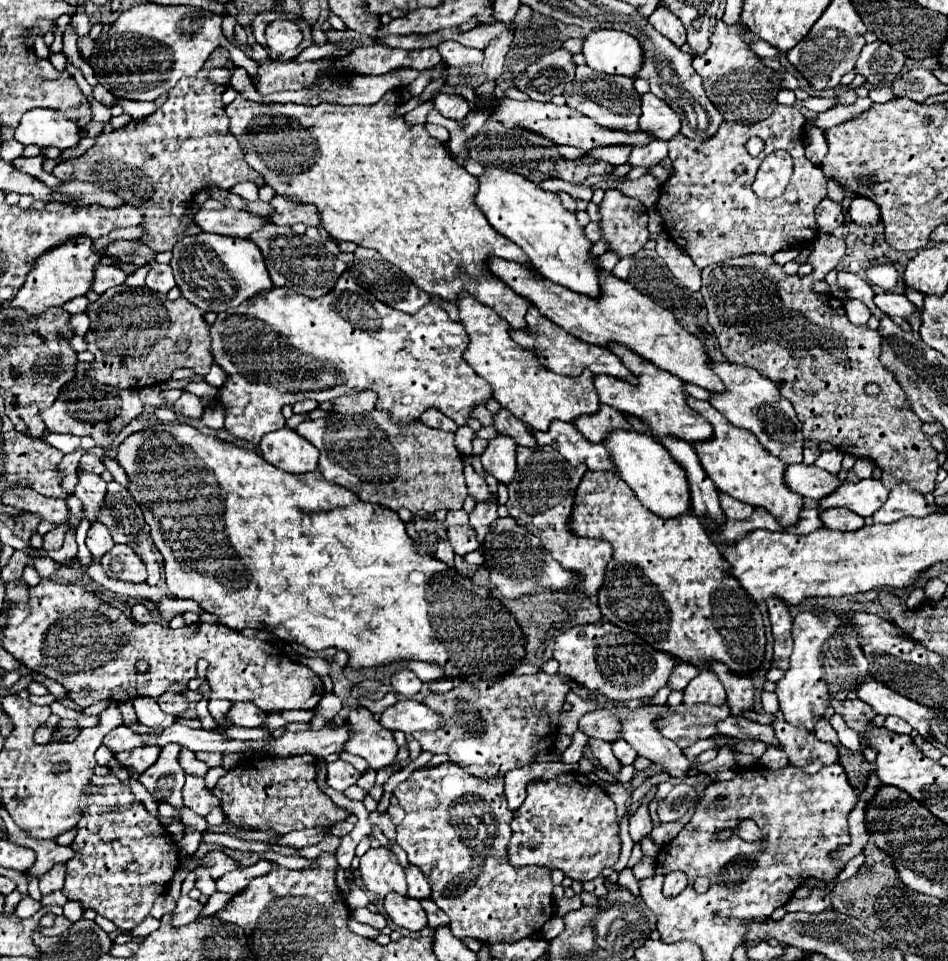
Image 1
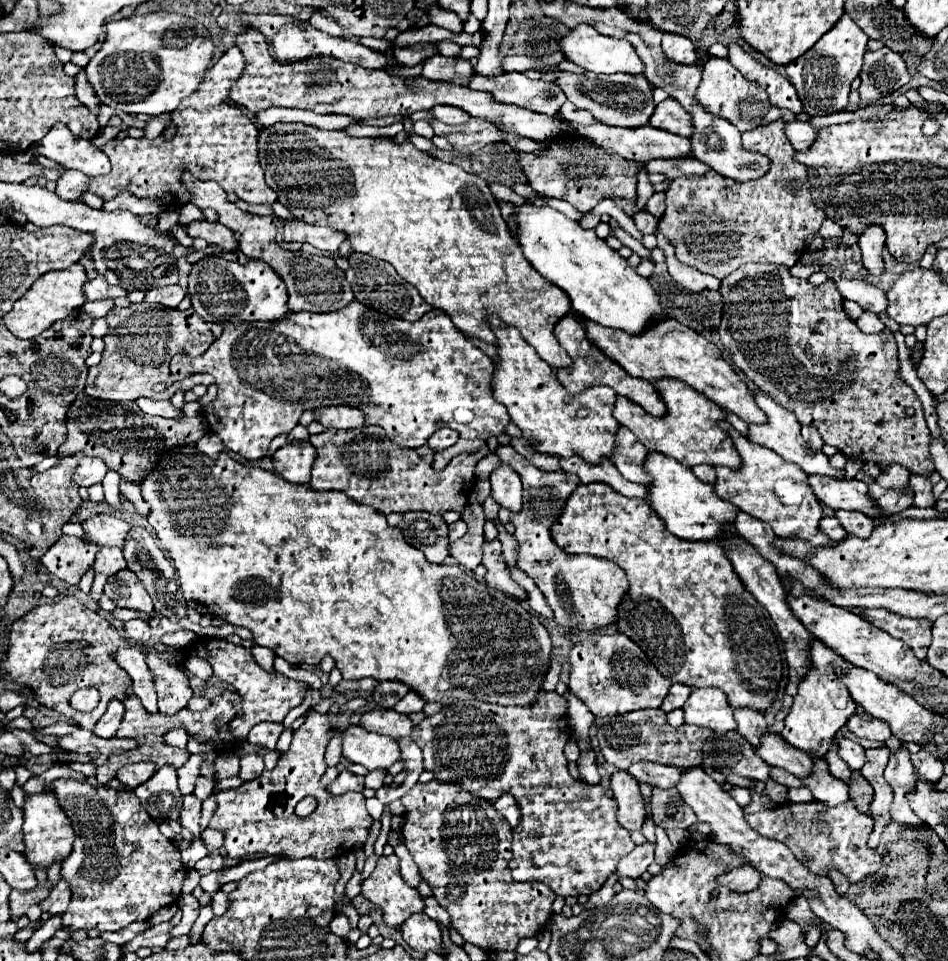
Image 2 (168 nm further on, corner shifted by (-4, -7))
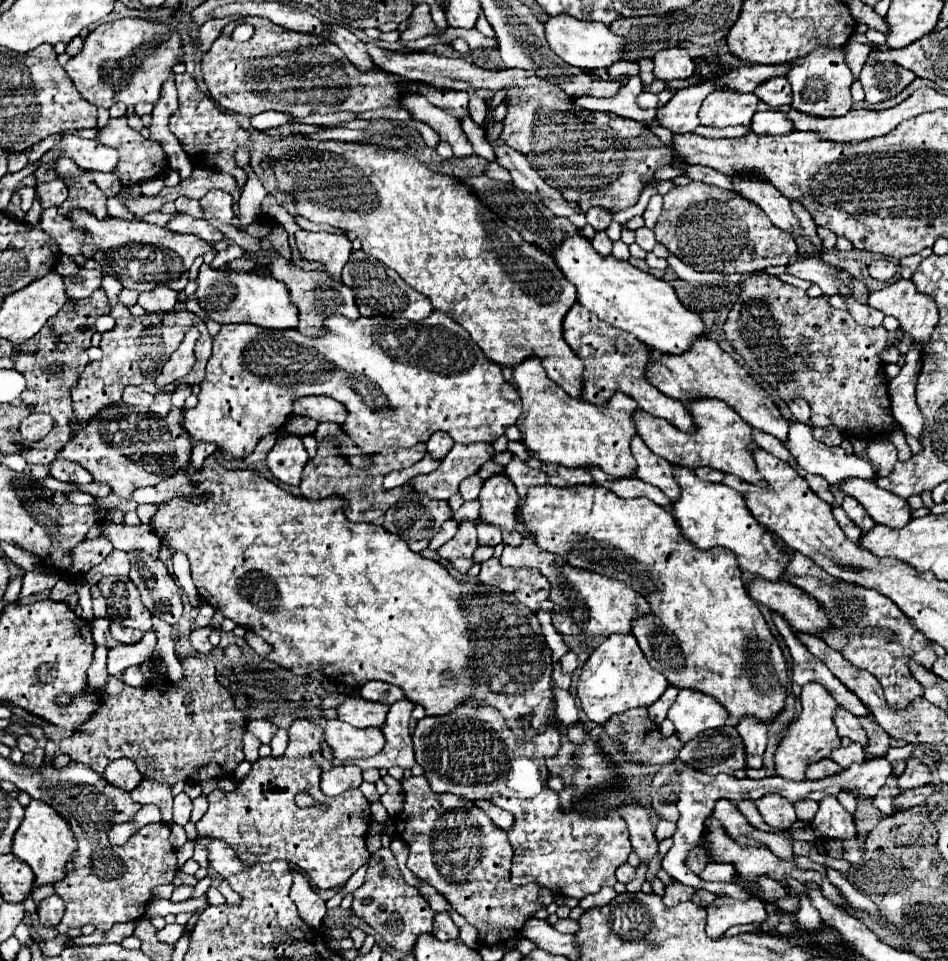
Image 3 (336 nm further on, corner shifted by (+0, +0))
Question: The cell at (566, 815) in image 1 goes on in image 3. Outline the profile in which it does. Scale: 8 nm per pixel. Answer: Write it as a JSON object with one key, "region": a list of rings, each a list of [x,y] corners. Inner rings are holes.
{"region":[[[460,704],[446,716],[424,716],[412,734],[416,762],[424,768],[424,776],[428,778],[434,792],[450,792],[456,796],[464,796],[468,800],[492,800],[496,806],[514,814],[514,826],[508,832],[510,844],[514,848],[510,880],[516,886],[536,882],[540,886],[550,888],[558,896],[572,896],[582,900],[588,894],[596,894],[604,886],[614,886],[614,872],[620,864],[628,860],[632,852],[632,844],[628,840],[626,822],[616,814],[616,810],[608,810],[604,816],[580,812],[580,810],[562,810],[558,792],[548,788],[548,768],[546,760],[556,756],[560,750],[560,730],[556,724],[546,724],[540,732],[532,728],[530,716],[522,718],[524,740],[518,740],[516,734],[508,728],[506,720],[492,706],[472,706]]]}

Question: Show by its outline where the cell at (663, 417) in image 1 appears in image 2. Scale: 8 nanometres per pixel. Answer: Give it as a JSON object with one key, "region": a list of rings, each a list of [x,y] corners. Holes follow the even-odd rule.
{"region":[[[658,381],[656,389],[660,391],[660,397],[668,407],[664,417],[648,415],[640,405],[628,401],[626,397],[618,397],[614,407],[614,417],[620,421],[620,425],[628,427],[648,451],[674,457],[686,467],[708,463],[712,467],[724,465],[730,469],[738,469],[742,465],[742,459],[734,449],[730,435],[718,427],[718,423],[726,419],[724,409],[708,401],[708,397],[704,397],[702,393],[688,389],[688,385],[684,385],[682,381]]]}

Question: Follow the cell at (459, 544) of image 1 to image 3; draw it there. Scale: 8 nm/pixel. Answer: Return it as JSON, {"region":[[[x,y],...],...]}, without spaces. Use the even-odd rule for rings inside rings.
{"region":[[[462,520],[456,536],[438,548],[438,556],[450,560],[454,564],[454,568],[458,568],[462,574],[466,574],[474,564],[472,554],[474,554],[476,546],[478,546],[476,524],[472,520]]]}

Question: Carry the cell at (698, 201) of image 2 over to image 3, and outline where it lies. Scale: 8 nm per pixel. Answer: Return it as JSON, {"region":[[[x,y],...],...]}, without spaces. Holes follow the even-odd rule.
{"region":[[[690,182],[686,186],[674,186],[664,196],[664,208],[654,228],[656,240],[664,244],[674,256],[678,256],[684,264],[694,268],[696,272],[752,272],[752,270],[766,270],[770,266],[790,264],[790,258],[796,256],[798,246],[792,240],[790,234],[784,234],[784,230],[776,230],[772,222],[768,222],[768,216],[764,210],[760,210],[754,202],[742,198],[734,190],[722,190],[712,184],[704,182]]]}

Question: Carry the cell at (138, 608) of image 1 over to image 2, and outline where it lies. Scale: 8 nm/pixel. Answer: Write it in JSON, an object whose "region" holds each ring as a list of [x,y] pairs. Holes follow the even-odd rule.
{"region":[[[142,619],[126,621],[124,623],[124,637],[138,643],[138,645],[144,645],[150,639],[150,625]]]}

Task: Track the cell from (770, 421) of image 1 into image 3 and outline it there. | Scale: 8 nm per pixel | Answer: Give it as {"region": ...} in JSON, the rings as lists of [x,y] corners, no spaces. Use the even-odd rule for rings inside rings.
{"region":[[[790,420],[790,432],[788,432],[788,440],[782,442],[788,452],[792,454],[792,458],[796,460],[796,470],[806,470],[808,474],[818,474],[822,478],[826,478],[830,484],[838,484],[846,478],[864,478],[864,480],[872,480],[876,478],[876,470],[862,458],[858,458],[856,454],[846,454],[844,448],[840,446],[826,446],[818,440],[814,440],[812,436],[812,430],[802,424],[802,422],[796,422],[796,420]]]}

